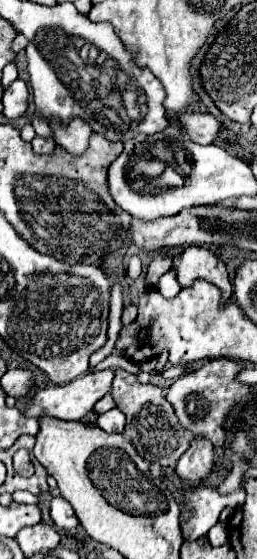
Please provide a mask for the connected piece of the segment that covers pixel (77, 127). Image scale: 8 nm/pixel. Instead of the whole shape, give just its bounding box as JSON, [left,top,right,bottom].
[50,118,92,156]

